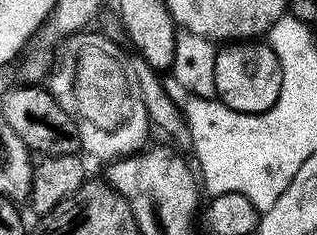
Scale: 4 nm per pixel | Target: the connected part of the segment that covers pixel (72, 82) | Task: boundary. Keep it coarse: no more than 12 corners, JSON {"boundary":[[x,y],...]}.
{"boundary":[[84,29],[49,92],[102,161],[148,146],[153,124],[118,45]]}

